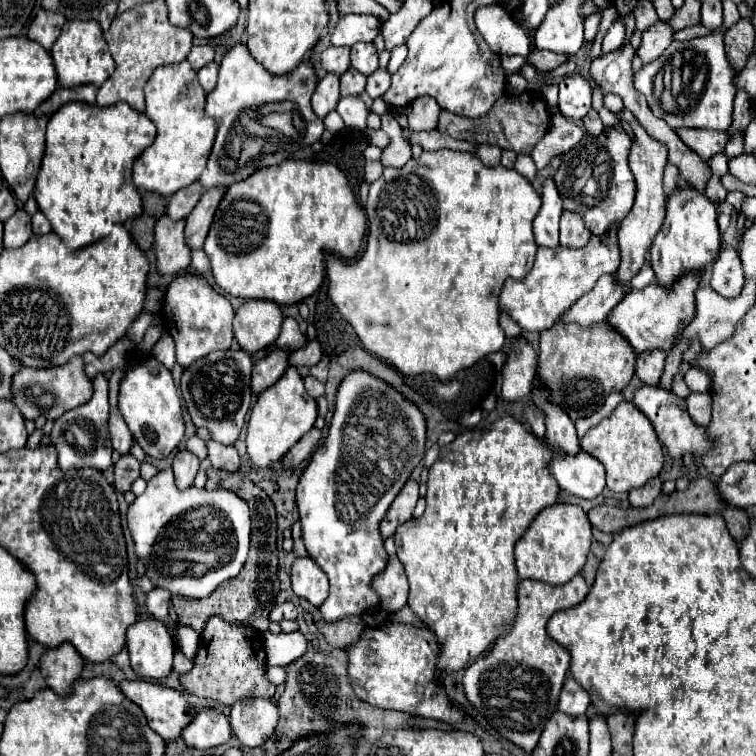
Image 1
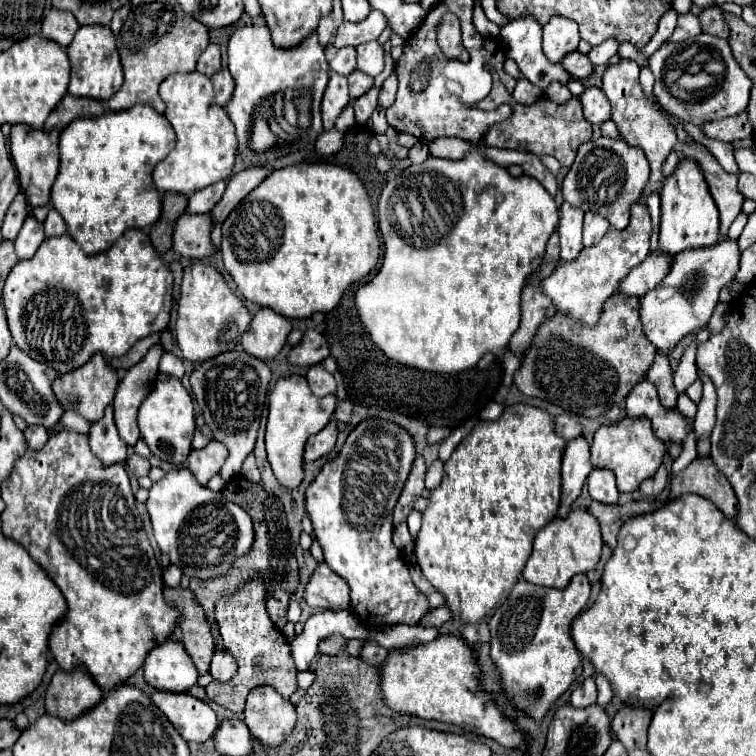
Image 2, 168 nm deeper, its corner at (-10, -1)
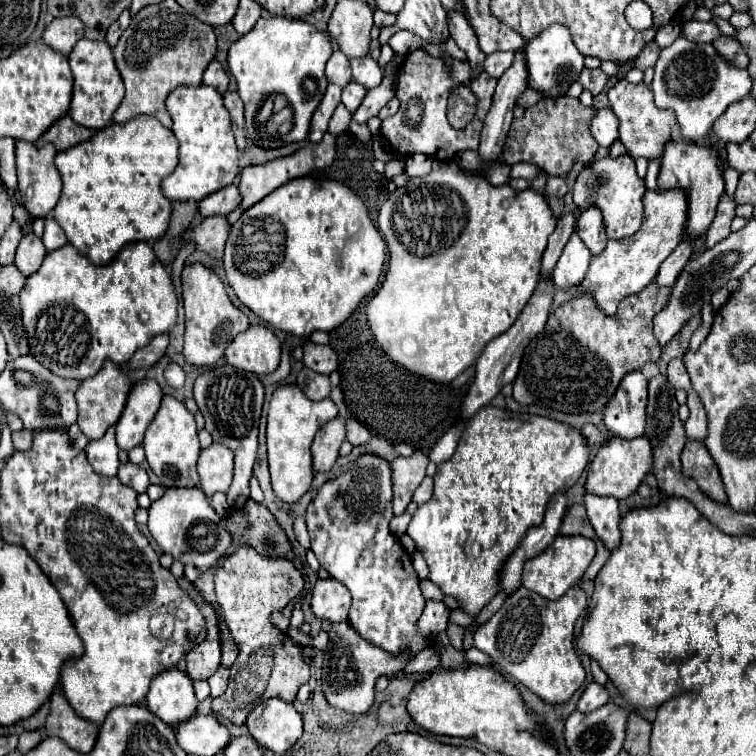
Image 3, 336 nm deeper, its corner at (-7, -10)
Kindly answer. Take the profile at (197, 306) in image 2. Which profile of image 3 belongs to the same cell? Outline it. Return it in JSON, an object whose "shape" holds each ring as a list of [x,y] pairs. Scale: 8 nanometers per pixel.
{"shape":[[[201,263],[187,265],[183,269],[181,281],[183,281],[183,305],[185,305],[183,357],[189,365],[213,367],[217,361],[223,359],[227,345],[249,327],[247,315],[231,303],[221,279]]]}

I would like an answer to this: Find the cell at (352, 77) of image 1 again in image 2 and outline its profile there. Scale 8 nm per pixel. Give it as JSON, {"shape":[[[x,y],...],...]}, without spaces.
{"shape":[[[354,70],[350,76],[348,76],[348,88],[350,88],[350,98],[356,100],[360,98],[362,94],[366,94],[370,88],[374,86],[374,78],[360,72],[360,70]]]}

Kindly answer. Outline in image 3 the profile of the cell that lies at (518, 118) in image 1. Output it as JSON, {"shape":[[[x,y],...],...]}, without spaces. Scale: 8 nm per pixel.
{"shape":[[[557,97],[557,99],[543,99],[537,105],[529,107],[523,119],[515,119],[505,139],[503,157],[509,165],[527,161],[539,165],[549,175],[565,177],[573,161],[589,163],[597,151],[597,141],[589,133],[589,119],[593,117],[593,107],[583,107],[579,99],[573,97]]]}

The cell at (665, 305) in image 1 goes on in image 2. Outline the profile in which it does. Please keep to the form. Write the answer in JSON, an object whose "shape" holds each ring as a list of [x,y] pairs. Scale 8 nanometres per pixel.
{"shape":[[[720,240],[716,246],[704,250],[684,250],[676,254],[674,264],[660,286],[650,290],[642,298],[642,326],[648,340],[658,348],[658,352],[670,352],[686,334],[700,330],[708,324],[716,304],[718,292],[734,280],[734,274],[740,266],[740,248],[738,240]]]}

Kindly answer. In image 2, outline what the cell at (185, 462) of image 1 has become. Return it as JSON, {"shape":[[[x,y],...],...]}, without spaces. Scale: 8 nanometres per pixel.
{"shape":[[[212,440],[208,446],[200,450],[192,450],[192,454],[188,456],[188,470],[202,486],[206,486],[212,476],[220,474],[226,456],[228,456],[228,448],[222,442]]]}

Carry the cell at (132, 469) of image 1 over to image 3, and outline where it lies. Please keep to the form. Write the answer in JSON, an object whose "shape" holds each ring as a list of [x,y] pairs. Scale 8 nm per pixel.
{"shape":[[[125,463],[125,465],[121,465],[121,467],[119,467],[117,477],[119,477],[119,479],[125,483],[125,485],[133,487],[137,493],[143,493],[143,491],[147,489],[147,485],[149,485],[147,471],[145,471],[141,465]]]}

